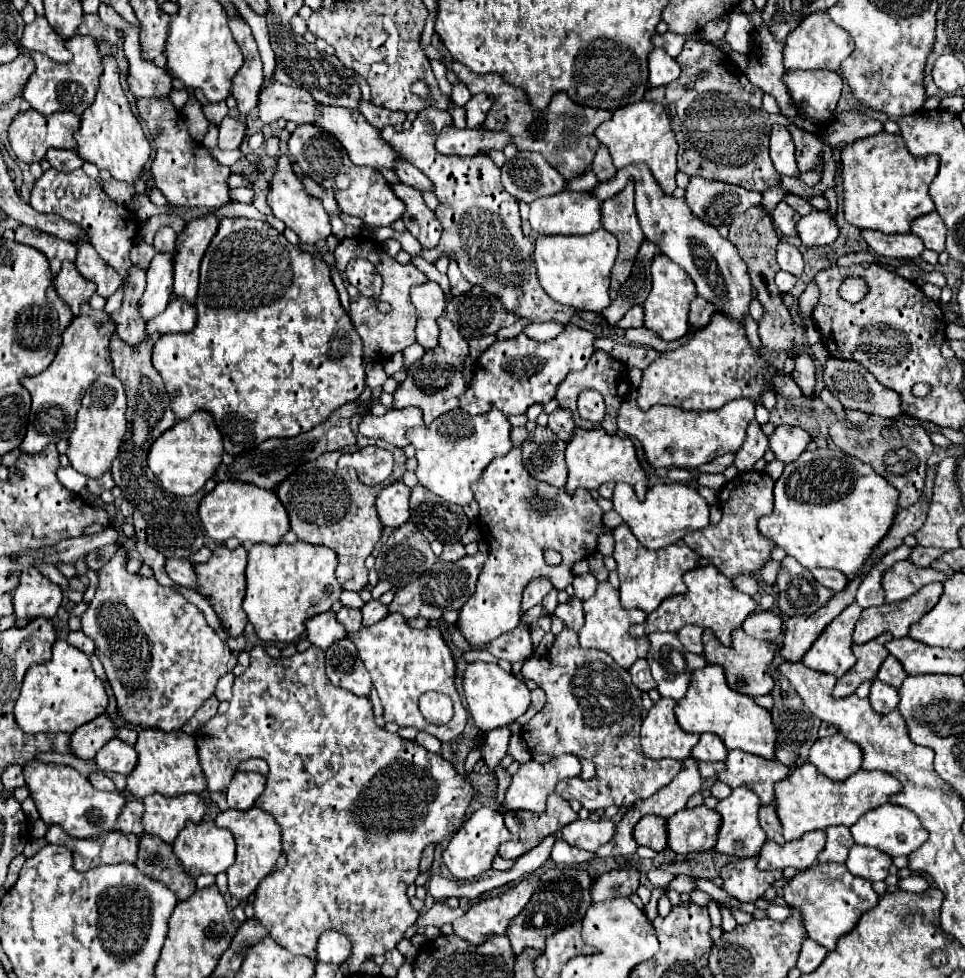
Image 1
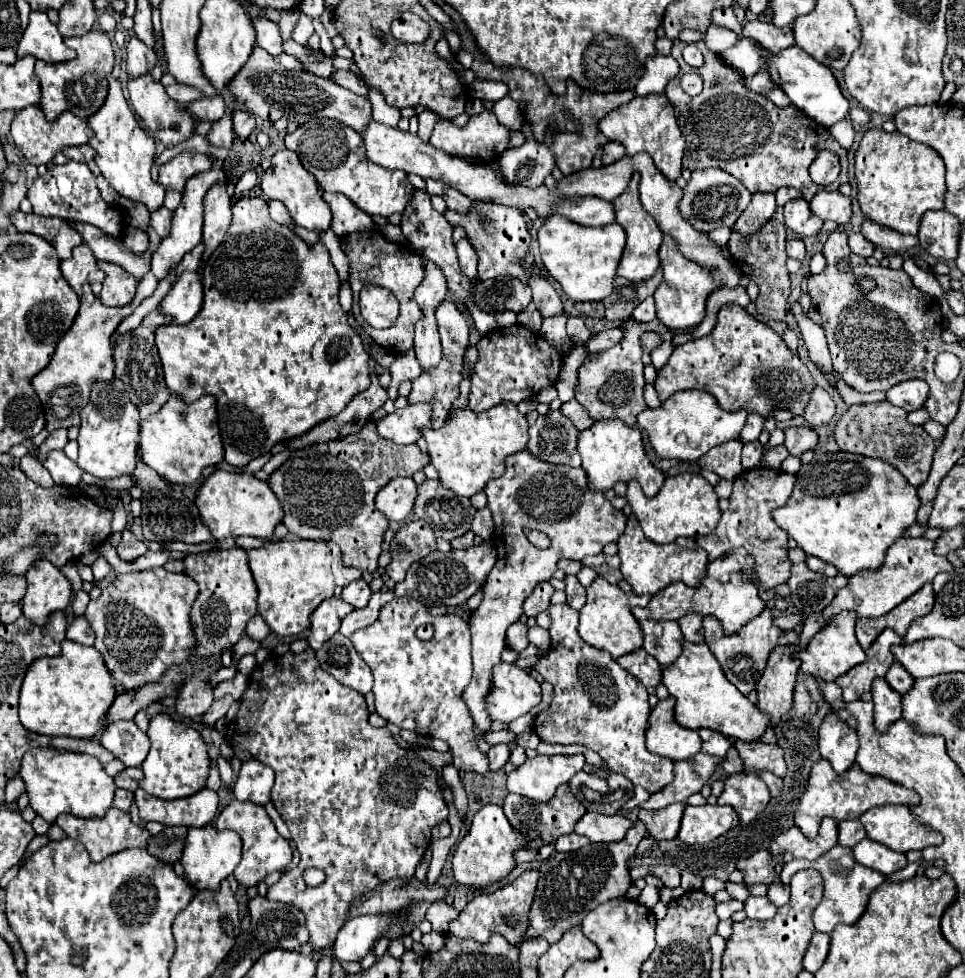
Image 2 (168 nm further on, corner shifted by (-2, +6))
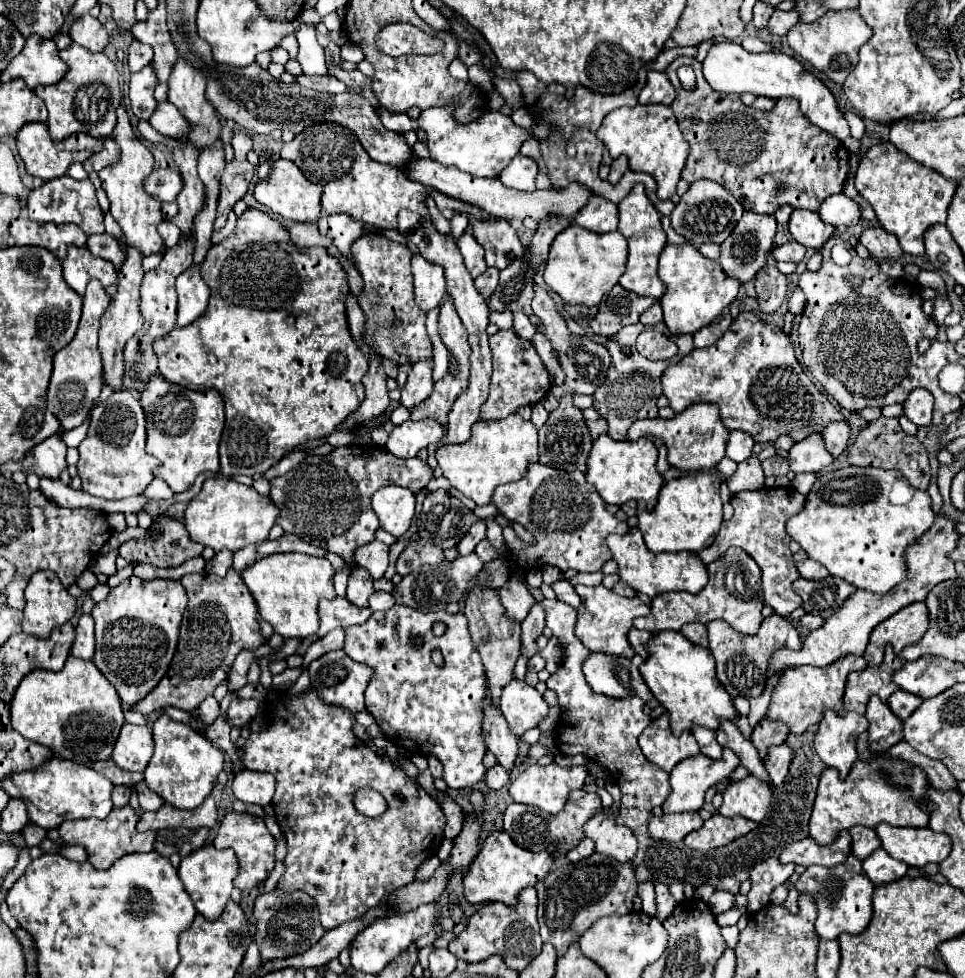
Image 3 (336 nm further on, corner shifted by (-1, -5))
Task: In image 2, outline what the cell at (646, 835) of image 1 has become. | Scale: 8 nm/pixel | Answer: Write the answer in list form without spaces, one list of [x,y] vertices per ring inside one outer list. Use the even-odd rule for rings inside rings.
[[[678,802],[678,804],[670,804],[666,808],[660,808],[660,810],[640,810],[638,820],[644,822],[644,826],[652,838],[670,840],[680,830],[680,820],[682,820],[684,808],[686,808],[686,804]]]

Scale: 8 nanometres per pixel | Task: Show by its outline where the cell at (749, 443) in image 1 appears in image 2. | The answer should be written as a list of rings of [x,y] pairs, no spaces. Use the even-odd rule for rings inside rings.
[[[756,440],[756,442],[748,442],[742,448],[742,468],[744,470],[752,470],[760,466],[760,456],[762,456],[764,446]]]

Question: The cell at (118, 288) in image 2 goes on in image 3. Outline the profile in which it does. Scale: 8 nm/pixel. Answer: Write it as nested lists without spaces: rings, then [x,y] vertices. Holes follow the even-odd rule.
[[[128,247],[127,261],[123,263],[123,267],[117,271],[119,281],[117,281],[117,293],[111,297],[109,307],[105,309],[103,317],[101,317],[101,329],[99,329],[99,351],[103,357],[103,371],[105,371],[105,383],[109,383],[115,391],[119,391],[121,385],[121,377],[123,377],[123,347],[125,343],[131,339],[131,335],[135,335],[141,327],[143,327],[143,317],[139,313],[139,301],[141,301],[141,281],[143,281],[143,253],[137,251],[135,247]]]

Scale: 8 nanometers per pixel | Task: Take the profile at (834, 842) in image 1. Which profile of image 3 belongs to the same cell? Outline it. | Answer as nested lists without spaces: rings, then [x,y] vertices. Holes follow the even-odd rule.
[[[851,827],[849,835],[851,835],[851,855],[855,855],[857,859],[865,859],[871,851],[881,847],[881,841],[877,839],[875,831],[869,827]]]

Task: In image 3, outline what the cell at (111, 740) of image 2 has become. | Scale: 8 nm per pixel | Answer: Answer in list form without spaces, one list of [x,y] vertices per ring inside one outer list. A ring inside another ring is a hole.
[[[125,723],[121,727],[121,733],[117,737],[117,743],[113,747],[111,759],[117,763],[117,767],[129,771],[129,773],[143,773],[149,765],[149,759],[153,755],[153,737],[149,727],[137,727]]]

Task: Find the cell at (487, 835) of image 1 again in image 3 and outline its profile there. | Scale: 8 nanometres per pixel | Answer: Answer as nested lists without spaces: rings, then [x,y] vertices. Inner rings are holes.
[[[493,831],[487,835],[477,857],[463,873],[463,895],[469,903],[475,903],[475,905],[485,905],[495,901],[505,905],[515,905],[517,893],[525,887],[535,885],[539,879],[543,879],[549,873],[551,863],[553,859],[547,851],[533,853],[533,851],[521,849],[511,841],[507,831]]]

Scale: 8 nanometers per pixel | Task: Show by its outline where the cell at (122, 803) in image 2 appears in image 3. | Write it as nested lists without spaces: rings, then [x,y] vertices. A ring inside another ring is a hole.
[[[113,787],[113,805],[115,807],[125,807],[129,805],[129,797],[131,797],[131,789],[129,787]]]

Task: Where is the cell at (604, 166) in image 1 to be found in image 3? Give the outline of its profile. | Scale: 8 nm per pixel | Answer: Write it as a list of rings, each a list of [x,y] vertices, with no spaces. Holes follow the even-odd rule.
[[[619,155],[619,157],[613,159],[613,163],[611,163],[611,171],[609,171],[607,181],[615,185],[627,171],[629,171],[629,167],[627,167],[627,157],[625,157],[625,155]]]

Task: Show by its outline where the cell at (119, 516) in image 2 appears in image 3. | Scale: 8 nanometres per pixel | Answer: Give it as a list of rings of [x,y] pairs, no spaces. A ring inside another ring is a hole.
[[[111,549],[111,551],[105,555],[105,559],[95,559],[95,563],[89,565],[89,569],[91,569],[95,575],[99,575],[99,573],[113,575],[113,573],[117,571],[117,569],[115,569],[115,559],[117,559],[117,555],[119,555],[119,551],[117,551],[117,549]]]

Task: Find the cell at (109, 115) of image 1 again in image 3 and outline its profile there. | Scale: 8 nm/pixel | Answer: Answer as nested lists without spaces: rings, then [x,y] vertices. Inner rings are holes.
[[[121,105],[117,107],[117,125],[113,129],[111,139],[119,145],[119,151],[121,151],[119,159],[115,163],[107,165],[103,171],[99,171],[101,187],[105,189],[105,193],[107,193],[109,201],[111,201],[111,211],[109,213],[121,225],[127,247],[137,247],[139,251],[143,251],[143,255],[161,253],[163,243],[161,243],[161,237],[157,233],[157,223],[163,221],[161,203],[157,199],[153,199],[151,195],[147,195],[145,185],[143,185],[147,175],[153,171],[153,155],[135,137],[133,127],[129,123],[129,117],[127,117],[127,113],[125,113],[125,109]]]

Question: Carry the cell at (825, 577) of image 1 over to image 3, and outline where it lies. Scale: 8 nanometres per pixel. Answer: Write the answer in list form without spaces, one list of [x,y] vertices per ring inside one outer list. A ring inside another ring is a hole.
[[[805,559],[803,563],[797,563],[797,569],[799,569],[801,577],[811,579],[811,581],[821,581],[829,575],[829,571],[825,567],[821,567],[821,563],[811,561],[811,559]]]

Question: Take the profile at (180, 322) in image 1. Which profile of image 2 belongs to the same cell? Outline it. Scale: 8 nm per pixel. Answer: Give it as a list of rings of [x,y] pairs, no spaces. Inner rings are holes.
[[[184,270],[172,284],[168,296],[162,300],[160,310],[164,314],[170,314],[176,324],[188,324],[200,312],[202,300],[202,276],[198,272]]]

